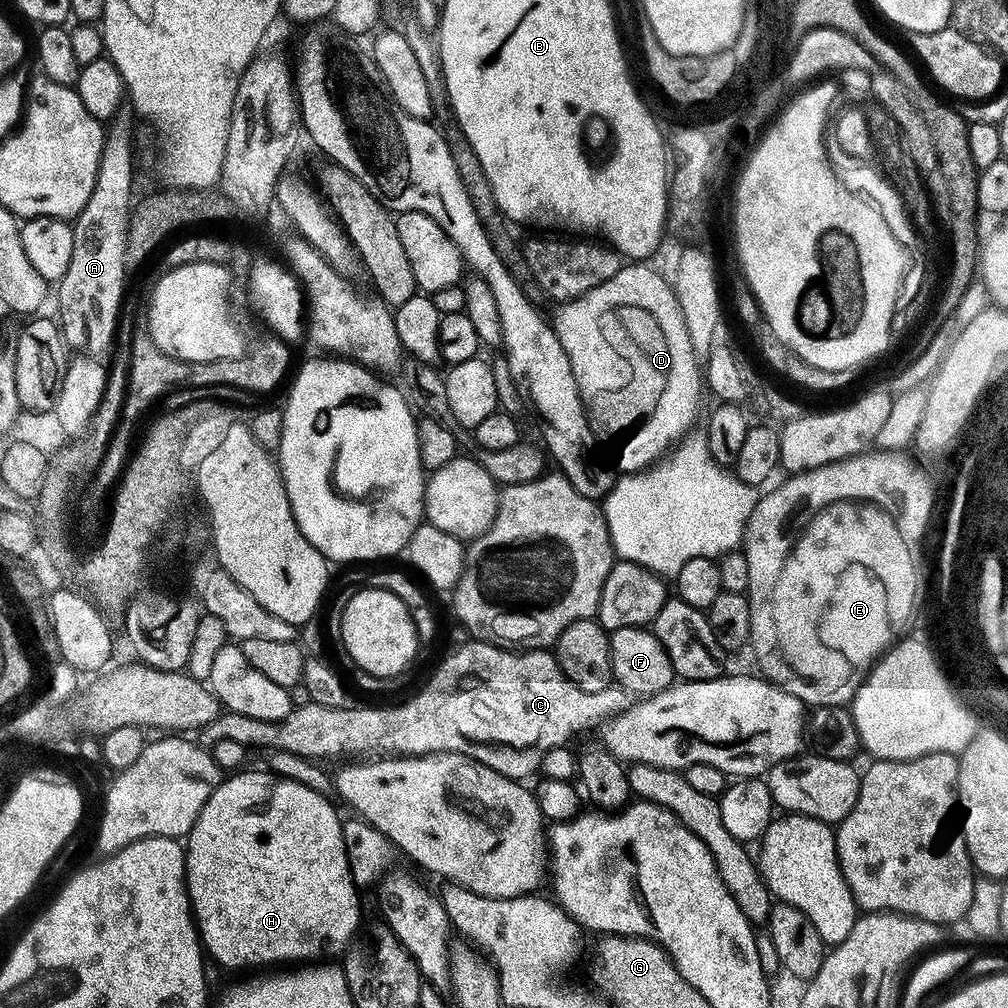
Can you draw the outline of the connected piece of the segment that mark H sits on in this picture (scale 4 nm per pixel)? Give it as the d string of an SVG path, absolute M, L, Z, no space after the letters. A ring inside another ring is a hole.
M240 770L229 775L217 785L210 794L209 800L202 806L197 820L186 837L184 875L188 881L188 899L192 901L192 914L196 917L196 927L205 953L211 959L213 956L224 968L252 968L248 970L264 970L269 966L288 966L293 962L316 962L321 958L336 958L332 957L336 955L339 957L353 943L361 927L361 893L352 882L350 862L346 858L346 842L342 842L342 816L336 813L335 806L331 804L333 801L320 793L311 783L299 784L286 776L275 775L268 770L244 771Z

